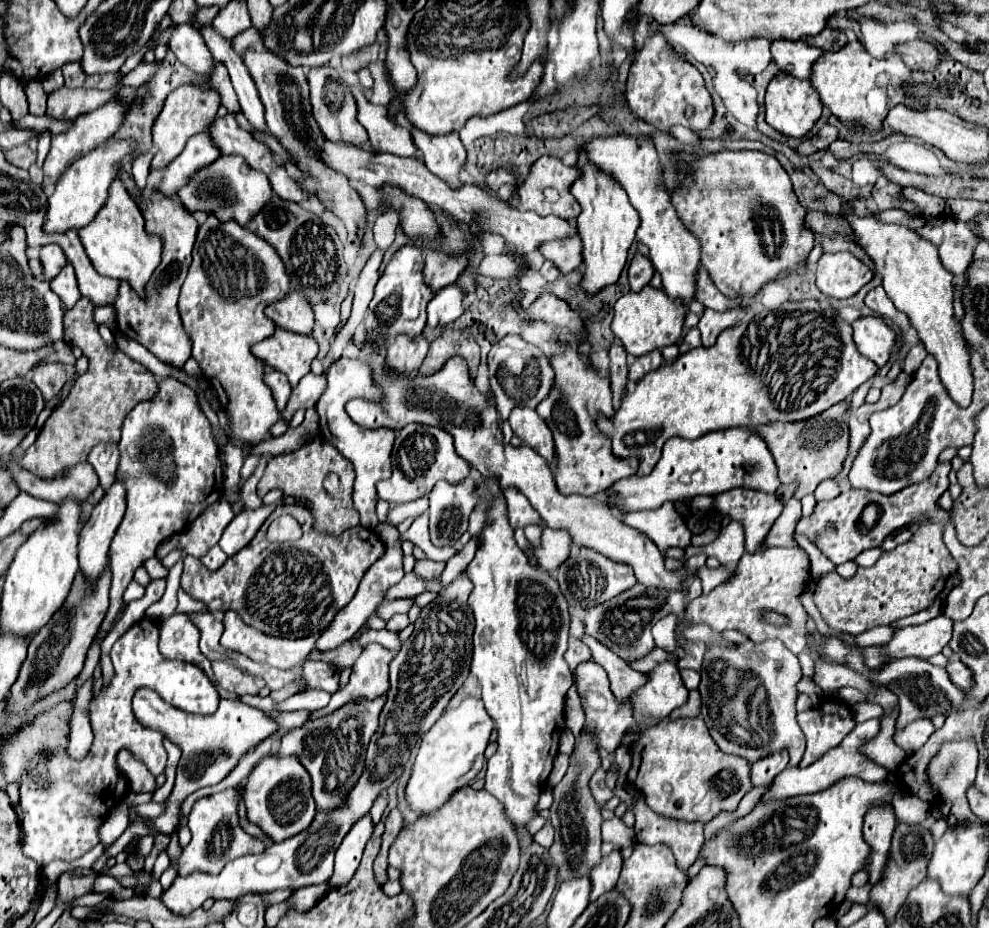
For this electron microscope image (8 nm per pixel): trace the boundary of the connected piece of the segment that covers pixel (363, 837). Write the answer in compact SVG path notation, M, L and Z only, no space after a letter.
M367 813L351 827L345 841L339 845L335 853L335 873L329 879L329 887L341 887L341 885L347 885L347 881L351 881L351 877L355 875L361 863L361 855L363 855L365 843L371 837L371 831L373 831L373 821L371 821L371 815Z

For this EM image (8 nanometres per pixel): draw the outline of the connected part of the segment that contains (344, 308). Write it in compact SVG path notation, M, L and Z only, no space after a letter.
M349 290L347 297L341 303L340 306L341 320L336 328L334 337L341 331L343 326L346 324L348 318L350 317L353 299L354 299L354 293L352 290Z

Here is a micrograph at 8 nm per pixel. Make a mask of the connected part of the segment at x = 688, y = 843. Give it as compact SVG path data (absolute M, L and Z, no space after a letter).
M627 787L627 791L635 799L633 813L637 819L635 821L637 841L643 841L647 845L667 843L673 849L679 865L689 869L703 845L703 825L681 823L681 821L671 821L671 819L659 817L645 805L643 799L637 799L629 787Z

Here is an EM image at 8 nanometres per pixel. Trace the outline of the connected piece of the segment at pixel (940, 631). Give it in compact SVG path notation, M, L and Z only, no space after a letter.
M939 615L923 625L911 625L899 629L887 645L867 647L867 665L883 665L891 657L919 657L929 659L949 643L953 633L953 621Z

